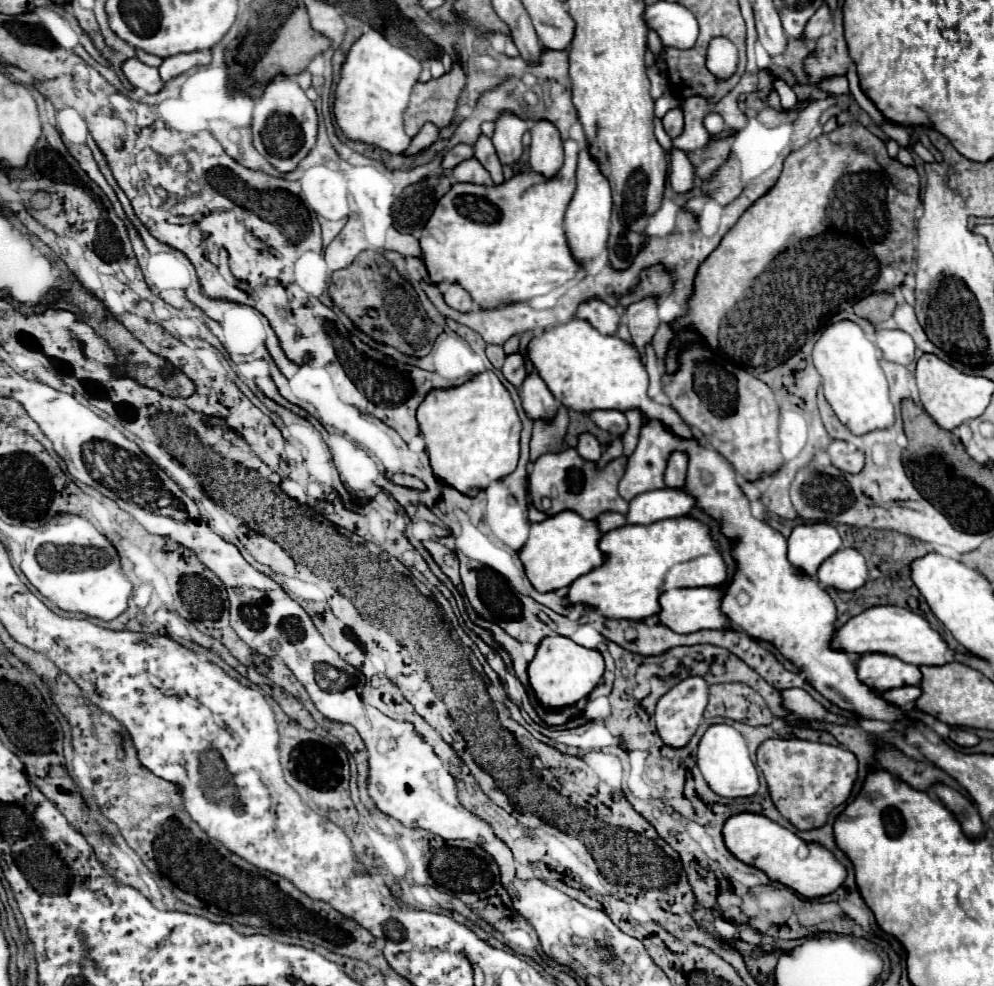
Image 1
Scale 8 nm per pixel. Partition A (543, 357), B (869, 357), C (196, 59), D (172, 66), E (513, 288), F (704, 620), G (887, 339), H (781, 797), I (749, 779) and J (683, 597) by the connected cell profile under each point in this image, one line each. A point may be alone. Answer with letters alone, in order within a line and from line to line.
A
B
C D
E
F J
G
H
I

